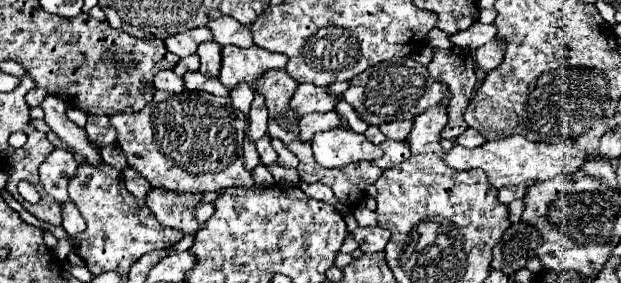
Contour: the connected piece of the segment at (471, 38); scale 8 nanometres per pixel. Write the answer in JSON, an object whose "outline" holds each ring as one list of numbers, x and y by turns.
{"outline":[[475,22,471,28,449,36,451,44,457,48,463,48,463,50,477,50,479,46,483,46,485,42,489,42,493,38,495,38,495,26,481,24,481,22]]}

